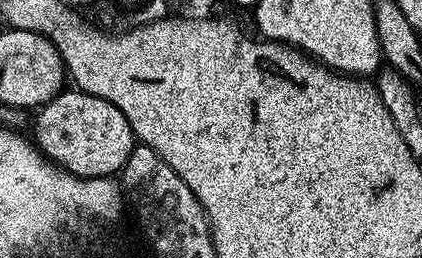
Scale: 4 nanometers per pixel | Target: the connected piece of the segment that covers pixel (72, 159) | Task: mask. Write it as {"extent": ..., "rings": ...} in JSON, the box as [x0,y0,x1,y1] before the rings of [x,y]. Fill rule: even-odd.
{"extent":[35,91,134,177],"rings":[[[62,91],[55,99],[40,106],[35,117],[37,148],[68,173],[80,177],[113,177],[113,169],[124,170],[134,147],[131,123],[127,123],[123,111],[107,103],[107,99],[80,91],[69,92]]]}

